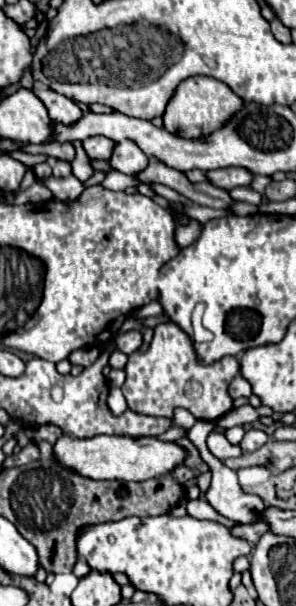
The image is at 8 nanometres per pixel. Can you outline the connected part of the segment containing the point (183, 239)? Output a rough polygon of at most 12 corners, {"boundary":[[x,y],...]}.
{"boundary":[[190,220],[188,226],[176,226],[180,248],[190,246],[198,238],[200,226]]}

